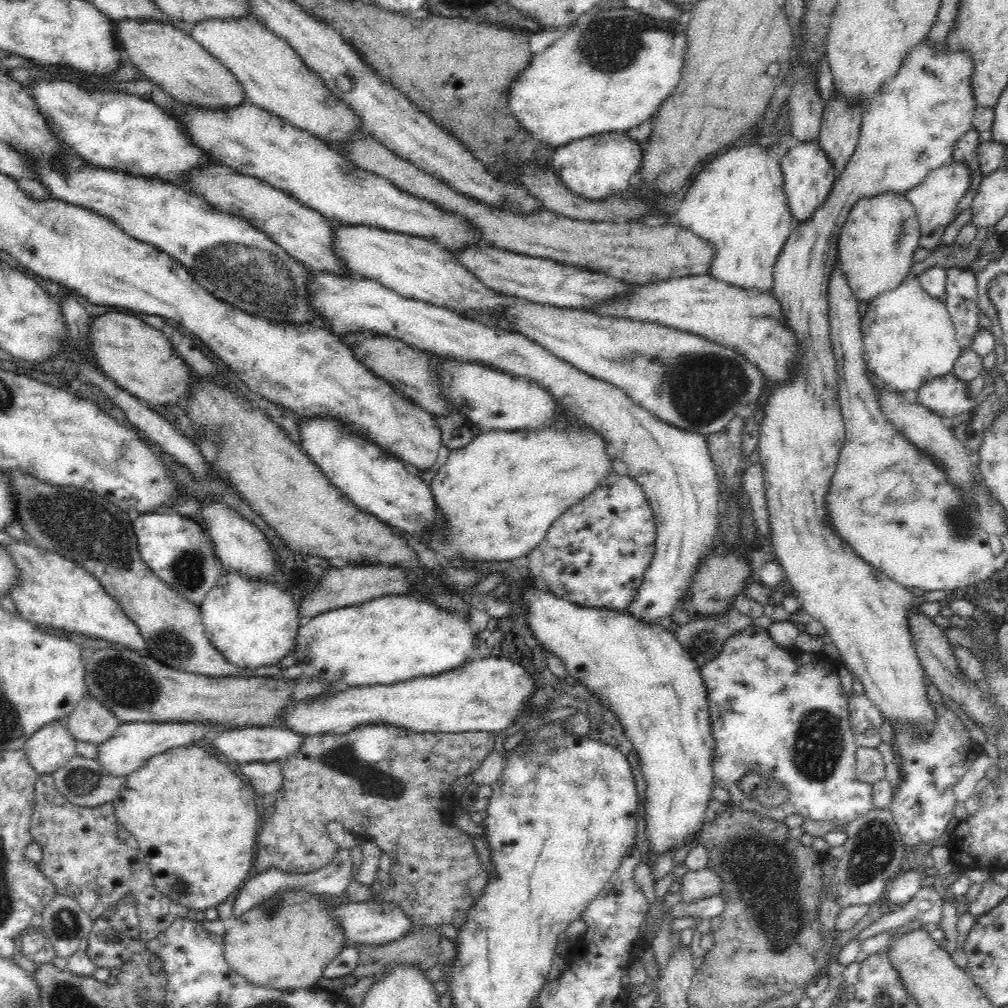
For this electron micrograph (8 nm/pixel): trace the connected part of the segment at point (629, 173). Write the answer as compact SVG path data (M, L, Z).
M603 132L592 136L576 139L565 146L556 147L552 156L550 166L560 179L564 187L570 189L572 195L592 201L601 201L610 197L619 196L625 192L628 180L638 172L642 162L642 148L640 142L634 141L622 132Z

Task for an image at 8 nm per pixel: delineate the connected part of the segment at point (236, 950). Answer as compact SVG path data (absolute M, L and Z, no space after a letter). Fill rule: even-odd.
M284 892L272 900L256 906L232 919L222 935L224 959L228 967L252 984L270 989L286 990L308 988L322 981L322 972L327 964L344 948L344 933L336 919L328 917L327 906L320 902L318 895L308 892Z

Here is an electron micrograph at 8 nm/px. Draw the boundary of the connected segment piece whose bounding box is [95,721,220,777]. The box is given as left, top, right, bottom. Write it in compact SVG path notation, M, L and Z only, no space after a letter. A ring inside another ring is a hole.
M121 723L115 730L114 734L96 744L97 756L96 761L102 767L102 774L112 775L112 777L127 776L134 772L136 768L140 768L150 756L166 752L168 748L176 748L176 746L190 746L196 744L198 740L206 736L208 730L220 730L220 725L210 725L202 723Z

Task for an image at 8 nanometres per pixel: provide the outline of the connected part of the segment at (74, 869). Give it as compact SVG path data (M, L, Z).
M51 774L39 775L33 797L35 805L31 816L30 834L34 839L33 842L42 847L42 860L37 863L38 869L55 884L58 895L74 898L84 912L88 913L92 922L98 920L104 912L114 910L120 904L120 900L133 898L137 909L140 938L146 942L160 936L176 919L186 919L190 909L172 902L168 896L156 891L146 856L140 851L138 842L128 830L118 823L112 803L90 808L69 803L56 791Z

